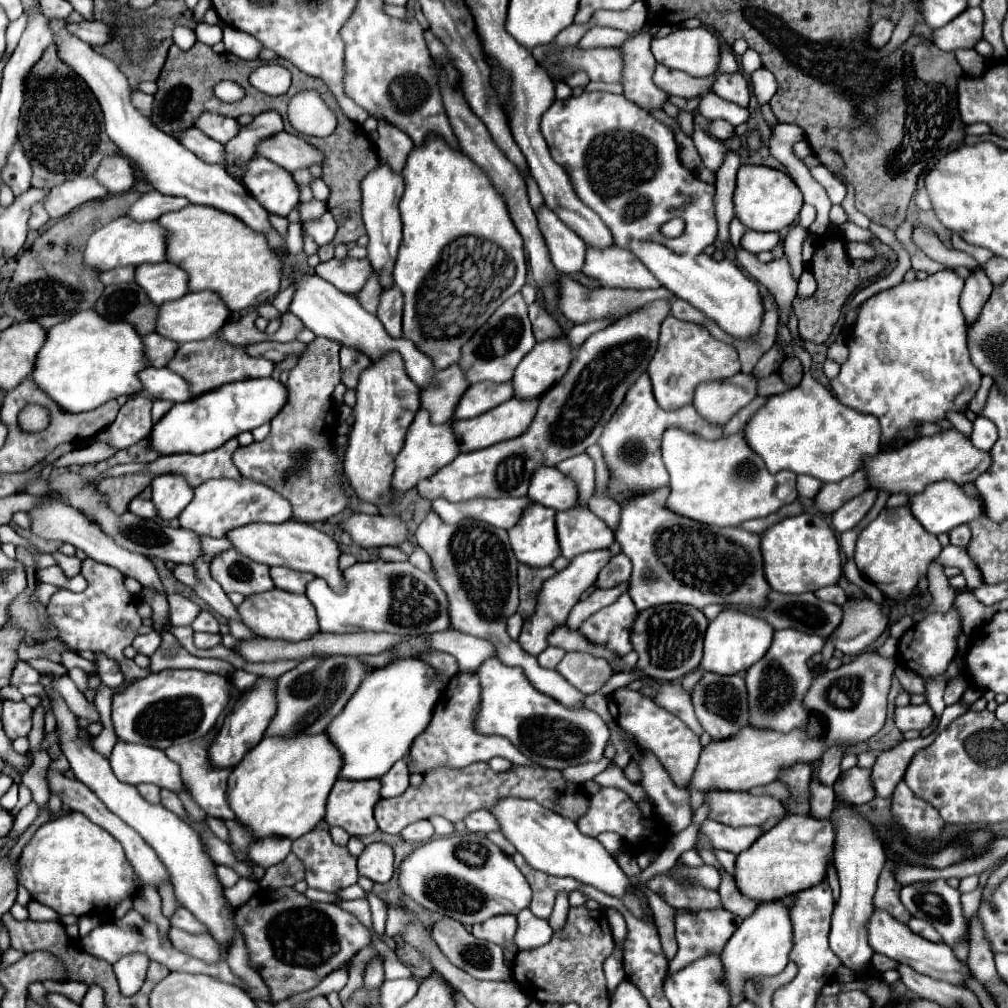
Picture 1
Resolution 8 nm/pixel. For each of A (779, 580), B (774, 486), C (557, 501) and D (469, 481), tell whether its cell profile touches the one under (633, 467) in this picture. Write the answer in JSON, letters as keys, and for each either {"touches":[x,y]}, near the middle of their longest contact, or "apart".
{"A":"apart","B":{"touches":[685,430]},"C":"apart","D":{"touches":[620,404]}}

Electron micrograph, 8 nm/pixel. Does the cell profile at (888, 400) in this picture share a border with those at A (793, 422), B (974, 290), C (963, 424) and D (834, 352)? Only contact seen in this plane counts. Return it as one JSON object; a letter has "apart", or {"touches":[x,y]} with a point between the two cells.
{"A":{"touches":[860,412]},"B":{"touches":[959,305]},"C":{"touches":[952,411]},"D":{"touches":[848,353]}}

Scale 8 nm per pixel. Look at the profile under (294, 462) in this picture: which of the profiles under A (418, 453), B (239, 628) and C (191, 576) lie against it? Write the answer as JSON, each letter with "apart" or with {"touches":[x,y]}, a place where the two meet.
{"A":"apart","B":"apart","C":"apart"}

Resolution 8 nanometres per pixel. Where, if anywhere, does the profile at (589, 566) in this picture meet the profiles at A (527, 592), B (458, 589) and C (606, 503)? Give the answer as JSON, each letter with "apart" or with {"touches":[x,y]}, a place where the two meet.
{"A":{"touches":[537,596]},"B":{"touches":[525,650]},"C":"apart"}

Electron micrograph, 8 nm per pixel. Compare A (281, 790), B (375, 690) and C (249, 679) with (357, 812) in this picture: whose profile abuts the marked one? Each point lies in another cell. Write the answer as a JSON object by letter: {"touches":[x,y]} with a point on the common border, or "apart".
{"A":{"touches":[327,798]},"B":{"touches":[358,780]},"C":"apart"}

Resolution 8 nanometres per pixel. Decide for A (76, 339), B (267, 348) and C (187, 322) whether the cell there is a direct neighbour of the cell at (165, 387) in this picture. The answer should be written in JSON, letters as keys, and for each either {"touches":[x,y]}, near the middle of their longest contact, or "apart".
{"A":{"touches":[138,378]},"B":"apart","C":"apart"}

